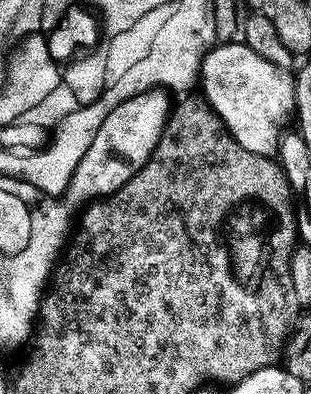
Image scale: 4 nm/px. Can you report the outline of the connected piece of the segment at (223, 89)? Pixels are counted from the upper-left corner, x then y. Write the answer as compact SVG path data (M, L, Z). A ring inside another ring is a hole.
M243 41L222 43L214 46L212 51L205 55L201 62L199 87L202 87L203 98L209 104L210 109L225 123L226 129L243 149L251 153L259 153L270 157L276 156L277 142L281 139L285 122L290 122L295 111L295 79L288 70L271 65L269 61L263 61L259 53L255 53Z

